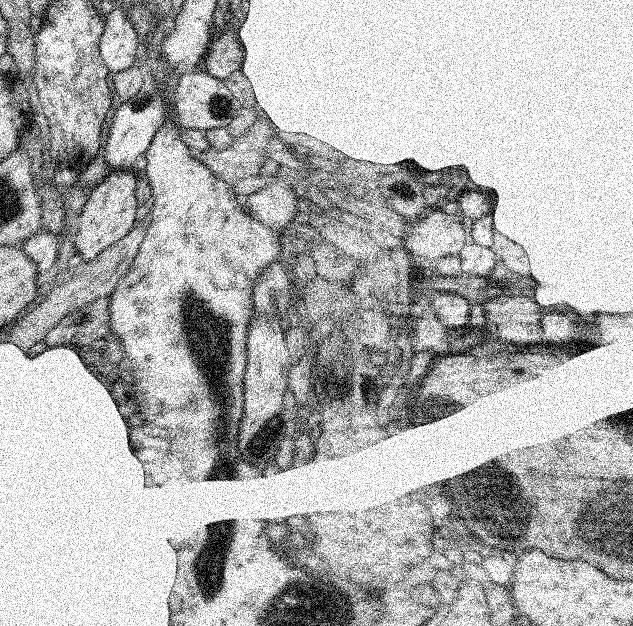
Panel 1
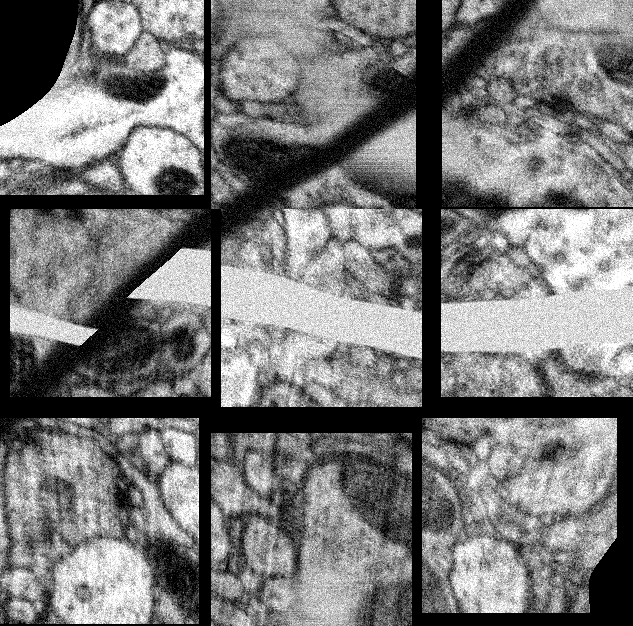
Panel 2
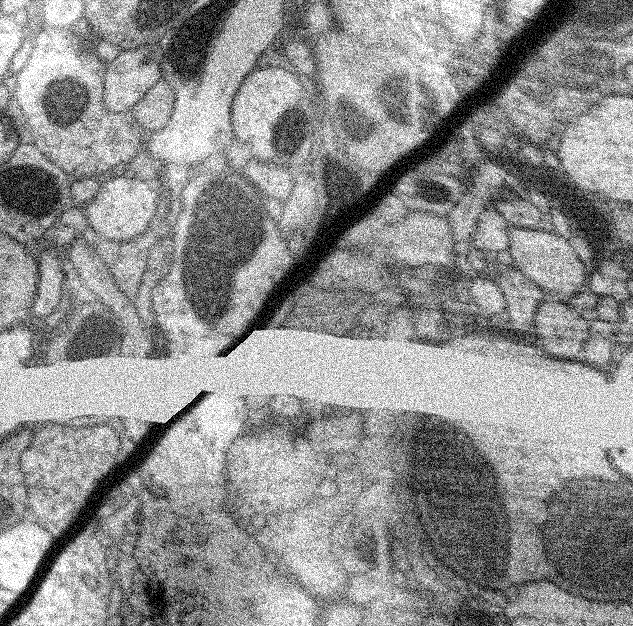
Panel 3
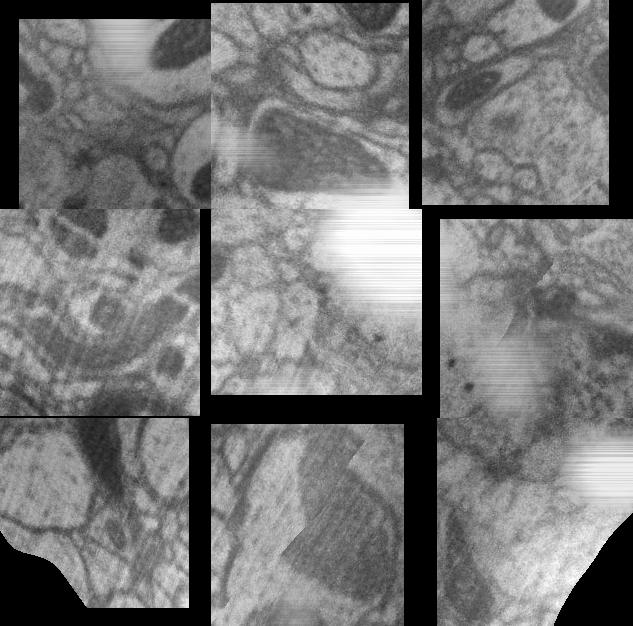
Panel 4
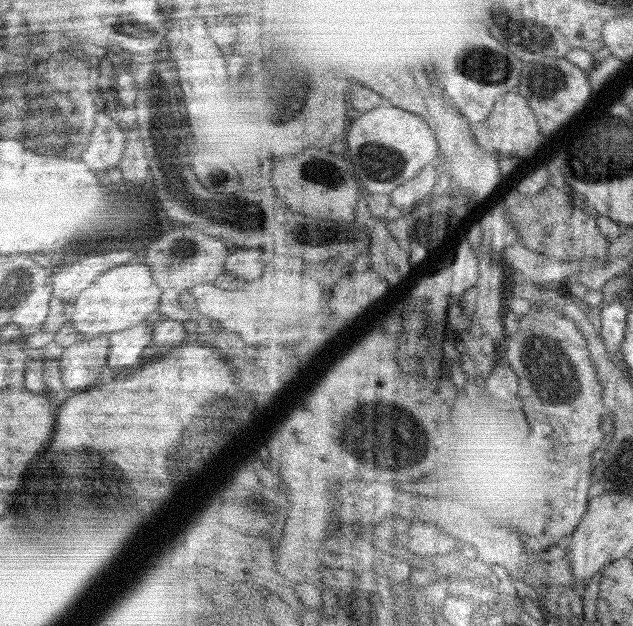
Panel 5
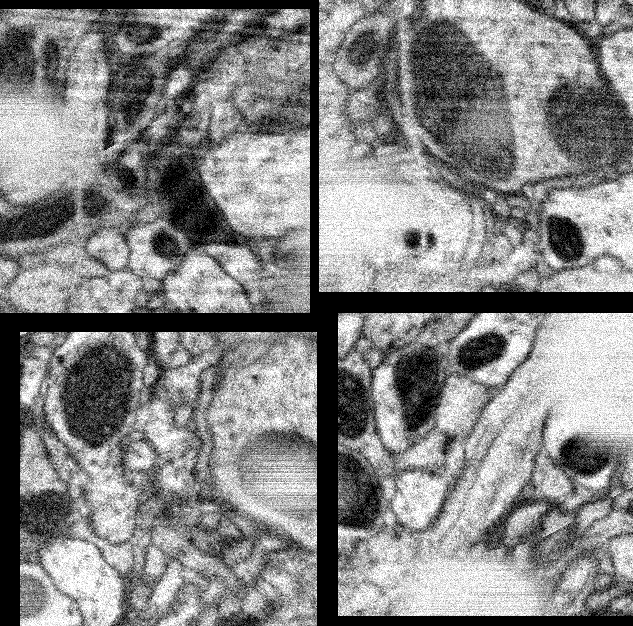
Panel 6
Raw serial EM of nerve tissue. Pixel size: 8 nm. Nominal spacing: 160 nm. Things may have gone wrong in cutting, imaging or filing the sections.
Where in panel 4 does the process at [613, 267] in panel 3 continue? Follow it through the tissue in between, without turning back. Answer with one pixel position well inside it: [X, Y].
[167, 577]

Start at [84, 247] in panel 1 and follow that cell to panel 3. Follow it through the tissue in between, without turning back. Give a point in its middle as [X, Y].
[126, 204]

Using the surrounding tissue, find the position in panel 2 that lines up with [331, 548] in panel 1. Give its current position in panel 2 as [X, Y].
[521, 362]

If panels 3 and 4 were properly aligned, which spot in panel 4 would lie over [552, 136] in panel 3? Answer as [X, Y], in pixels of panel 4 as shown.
[46, 440]

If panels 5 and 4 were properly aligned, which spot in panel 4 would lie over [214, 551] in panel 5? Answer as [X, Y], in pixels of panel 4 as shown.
[522, 523]

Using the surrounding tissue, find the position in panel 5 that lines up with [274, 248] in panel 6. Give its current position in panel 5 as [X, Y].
[49, 262]

